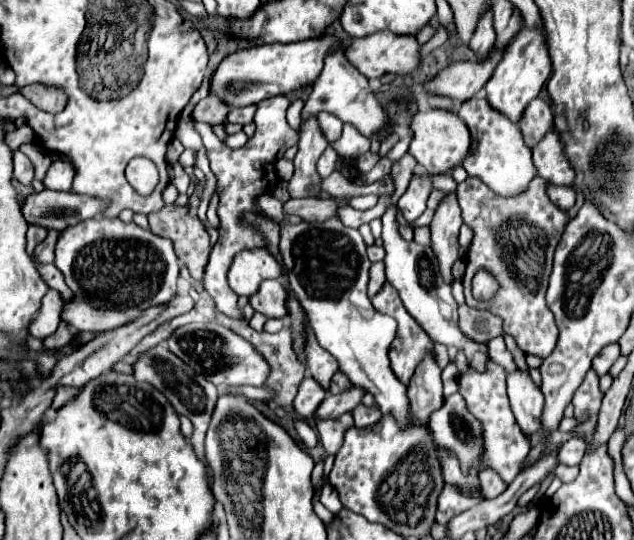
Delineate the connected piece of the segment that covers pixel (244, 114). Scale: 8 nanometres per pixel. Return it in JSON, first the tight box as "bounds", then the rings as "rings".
{"bounds":[227,105,255,125],"rings":[[[245,105],[241,109],[233,109],[231,107],[227,121],[229,123],[241,123],[241,125],[245,125],[245,123],[253,121],[253,115],[255,115],[255,105]]]}

